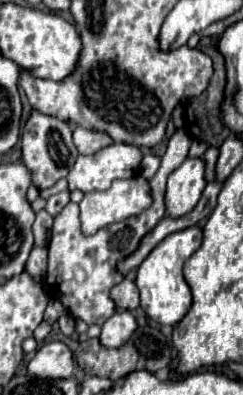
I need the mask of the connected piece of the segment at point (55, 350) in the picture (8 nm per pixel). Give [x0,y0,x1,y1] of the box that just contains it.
[28,342,72,378]

